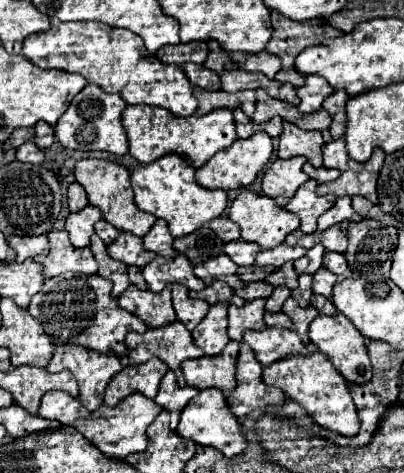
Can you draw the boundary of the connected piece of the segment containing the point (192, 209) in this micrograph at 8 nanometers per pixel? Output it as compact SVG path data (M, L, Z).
M164 155L150 165L138 165L132 171L130 181L138 209L164 219L174 237L184 237L200 229L214 217L220 217L228 203L224 191L210 191L200 187L194 179L194 167L180 155Z

